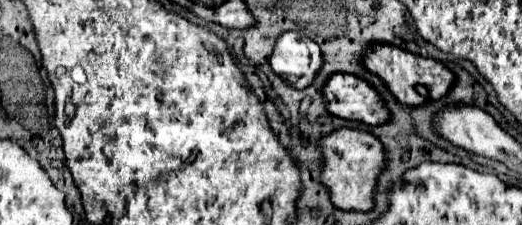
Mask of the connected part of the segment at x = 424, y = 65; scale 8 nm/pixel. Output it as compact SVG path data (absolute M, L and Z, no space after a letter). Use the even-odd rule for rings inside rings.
M375 45L365 57L365 65L367 65L367 69L371 69L371 73L379 75L387 83L389 91L407 107L419 107L427 101L437 101L437 99L449 95L449 91L455 83L455 75L441 61L435 61L431 57L421 57L421 55L409 53L399 47L391 47L391 45ZM417 85L425 87L427 93L421 95L417 91Z

